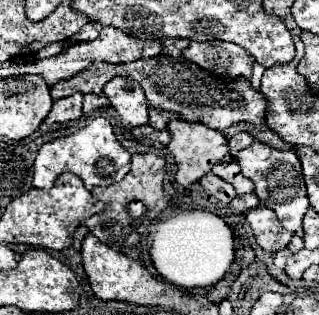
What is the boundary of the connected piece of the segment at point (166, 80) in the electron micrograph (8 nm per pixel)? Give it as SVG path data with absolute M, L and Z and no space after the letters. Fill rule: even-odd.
M156 56L156 58L142 58L130 64L104 64L94 62L88 70L76 74L70 80L62 80L50 88L50 94L54 100L72 96L74 92L82 94L102 94L102 88L106 82L110 82L116 76L128 76L136 80L146 94L146 100L152 108L170 110L176 116L188 120L188 122L200 122L204 126L210 126L214 130L224 130L238 122L250 122L250 124L264 124L266 122L266 98L264 94L256 92L248 80L220 80L210 74L204 74L204 70L196 64L192 64L186 58L172 58L172 56Z

